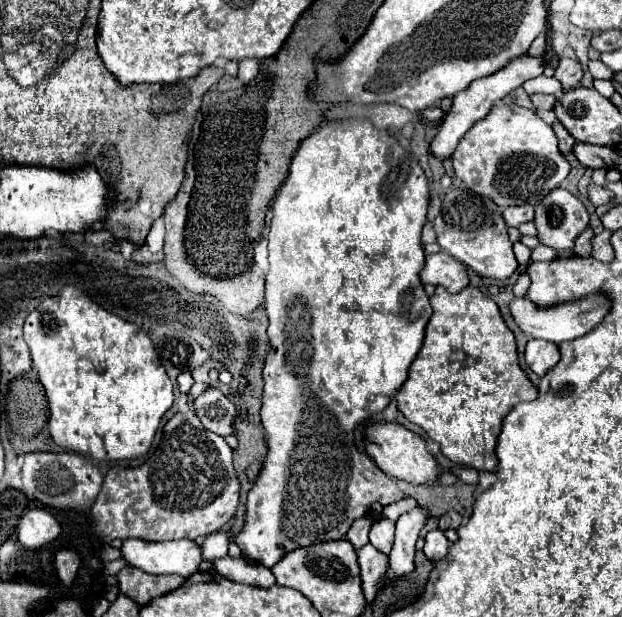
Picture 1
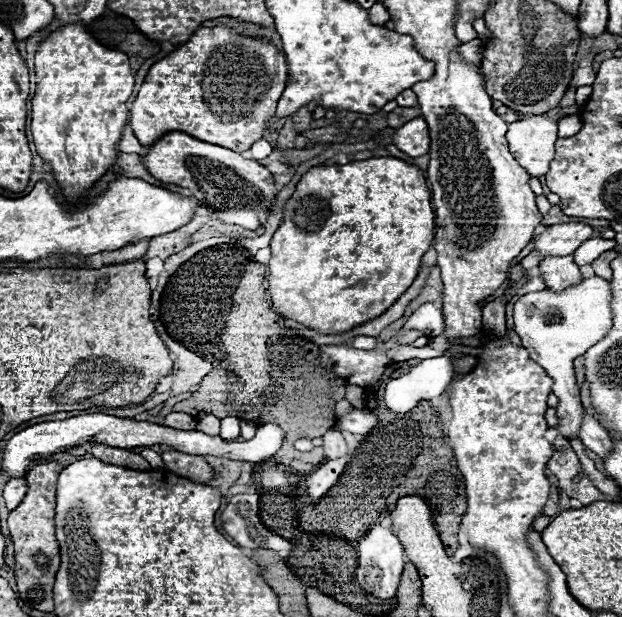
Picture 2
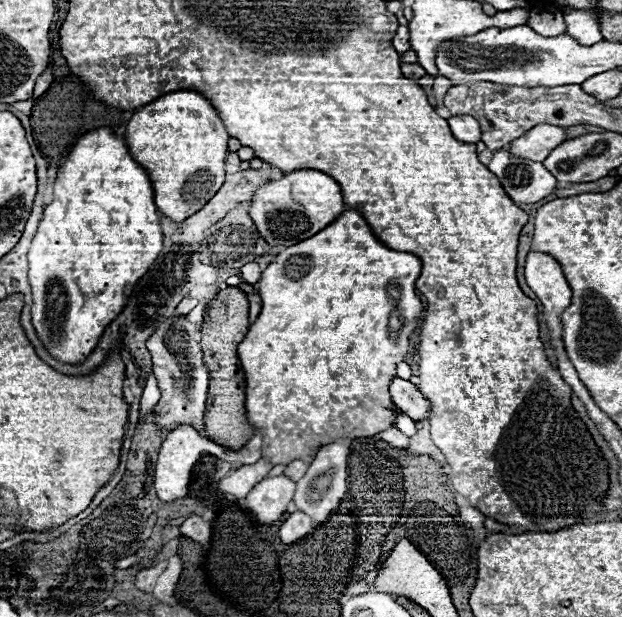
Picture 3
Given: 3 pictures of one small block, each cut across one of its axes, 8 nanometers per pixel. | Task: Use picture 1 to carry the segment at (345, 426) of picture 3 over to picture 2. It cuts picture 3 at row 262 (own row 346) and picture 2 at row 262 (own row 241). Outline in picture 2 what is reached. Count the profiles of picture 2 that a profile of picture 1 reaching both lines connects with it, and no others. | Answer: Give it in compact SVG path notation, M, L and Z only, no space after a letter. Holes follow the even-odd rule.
M382 156L382 158L368 158L368 160L354 160L348 164L318 164L314 168L310 168L302 180L296 186L296 192L292 194L292 198L286 202L284 206L284 216L282 216L282 224L276 230L274 238L272 238L272 258L268 262L268 292L270 292L270 300L272 306L284 314L286 318L298 320L304 326L316 328L322 334L338 334L338 332L346 332L358 324L364 324L368 320L374 320L376 316L384 314L414 282L414 278L418 276L420 270L420 258L424 256L424 252L430 248L432 240L434 240L434 212L432 212L432 192L426 186L426 176L424 172L416 166L410 164L406 160L394 158L394 156Z

